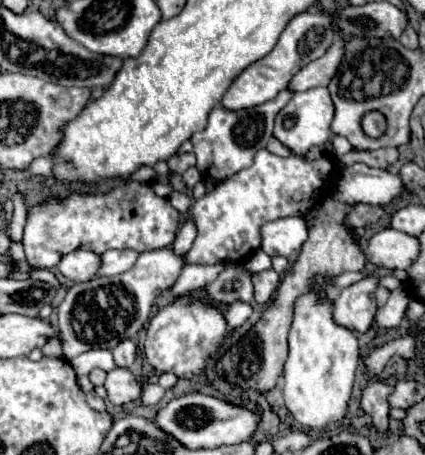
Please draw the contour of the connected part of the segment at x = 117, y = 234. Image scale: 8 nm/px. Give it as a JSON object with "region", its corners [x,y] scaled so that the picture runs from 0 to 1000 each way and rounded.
{"region":[[[296,400],[249,426],[160,422],[151,435],[108,435],[66,462],[56,497],[61,576],[80,589],[127,589],[141,567],[169,549],[198,545],[226,558],[264,545],[311,545],[344,554],[400,541],[424,492],[419,462],[395,435],[372,431],[353,400]]]}

